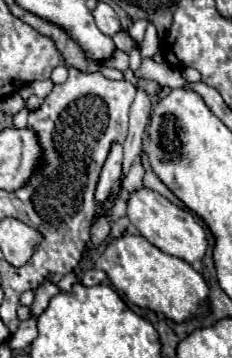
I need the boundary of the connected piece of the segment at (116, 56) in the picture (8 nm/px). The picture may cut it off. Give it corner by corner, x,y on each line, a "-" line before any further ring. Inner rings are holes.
116,49
111,58
103,62
103,65
125,71
129,68
129,56

